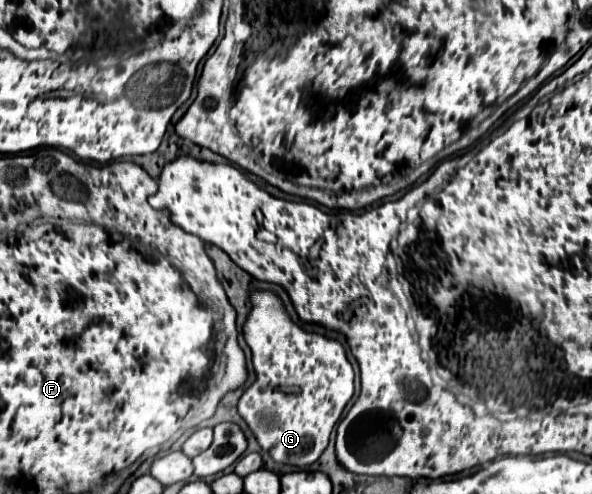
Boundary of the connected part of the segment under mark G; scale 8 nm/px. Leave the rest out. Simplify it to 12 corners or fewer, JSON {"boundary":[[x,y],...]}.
{"boundary":[[250,292],[256,380],[238,400],[260,448],[306,468],[354,396],[336,338]]}

